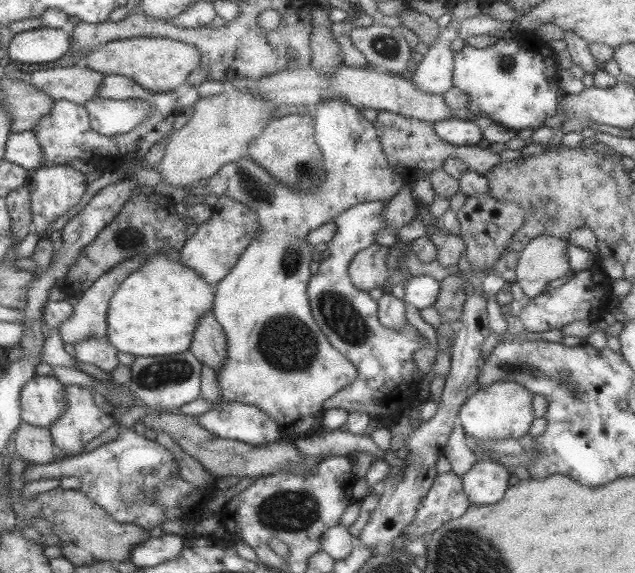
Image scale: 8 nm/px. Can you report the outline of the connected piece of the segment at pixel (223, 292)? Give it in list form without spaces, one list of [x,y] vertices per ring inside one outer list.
[[[326,99],[323,100],[319,105],[313,108],[313,120],[314,120],[314,140],[321,150],[322,156],[322,172],[324,176],[319,181],[319,185],[313,187],[313,191],[309,193],[301,193],[281,181],[277,181],[273,176],[269,176],[268,173],[260,168],[257,164],[254,164],[247,156],[239,158],[236,162],[225,164],[218,169],[218,172],[208,178],[205,190],[210,193],[214,193],[216,196],[224,196],[237,202],[241,202],[257,214],[257,224],[259,224],[259,235],[253,238],[251,243],[247,244],[247,247],[243,249],[239,259],[235,263],[235,266],[229,270],[229,272],[214,286],[213,292],[213,307],[211,312],[215,317],[215,320],[221,325],[225,337],[227,337],[227,358],[223,362],[223,366],[219,370],[215,370],[215,377],[217,377],[217,385],[221,389],[221,394],[224,397],[229,397],[233,401],[248,402],[251,406],[256,406],[259,410],[263,410],[273,422],[276,422],[282,432],[287,432],[289,436],[307,436],[314,434],[317,430],[323,430],[324,426],[321,425],[321,412],[324,408],[321,406],[324,400],[331,398],[338,390],[341,390],[345,385],[351,382],[355,382],[357,378],[356,366],[349,362],[337,349],[333,348],[327,337],[323,335],[321,329],[317,326],[317,323],[313,320],[310,312],[309,301],[307,300],[306,286],[311,276],[309,271],[309,265],[311,264],[311,251],[312,246],[307,245],[307,232],[321,226],[323,223],[331,220],[337,214],[341,214],[345,209],[355,206],[359,203],[371,202],[371,201],[387,201],[399,191],[399,188],[405,185],[405,181],[400,178],[397,172],[394,172],[388,161],[386,160],[385,153],[381,151],[381,145],[379,145],[379,139],[377,139],[377,128],[374,123],[368,121],[361,115],[355,107],[351,107],[347,102],[341,101],[340,99]]]

